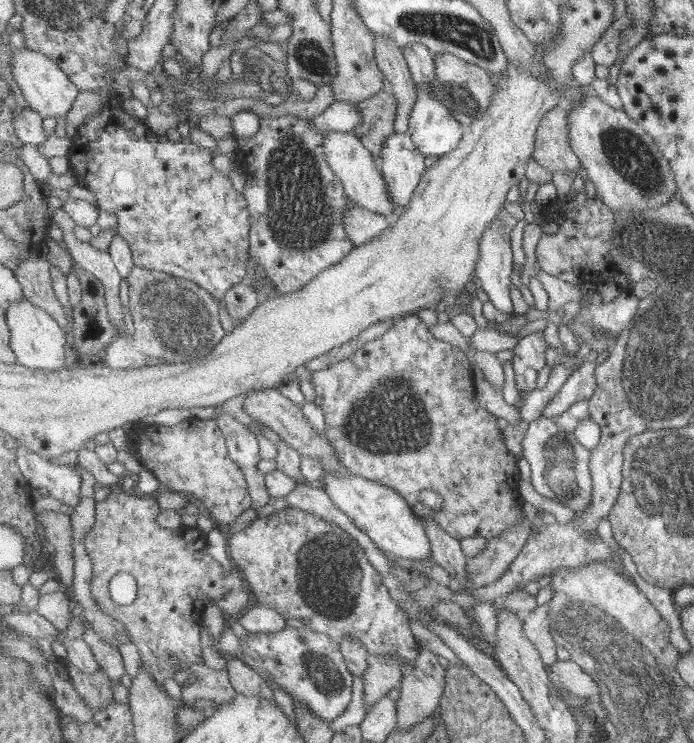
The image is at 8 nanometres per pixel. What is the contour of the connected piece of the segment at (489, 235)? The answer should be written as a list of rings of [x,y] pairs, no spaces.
[[[503,208],[503,212],[498,218],[491,223],[480,244],[479,262],[476,268],[476,278],[489,296],[489,300],[501,312],[505,314],[513,313],[513,302],[511,302],[511,272],[513,272],[513,250],[511,250],[511,234],[513,228],[520,224],[517,218],[513,218],[511,214],[507,214]]]

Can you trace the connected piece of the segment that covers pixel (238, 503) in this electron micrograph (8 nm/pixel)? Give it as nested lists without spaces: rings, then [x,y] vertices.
[[[191,418],[191,424],[186,429],[171,426],[157,426],[150,424],[139,427],[138,436],[133,436],[133,443],[137,442],[137,454],[145,469],[147,469],[159,483],[168,489],[185,497],[196,498],[203,503],[203,510],[214,517],[222,526],[235,522],[245,510],[251,508],[252,497],[248,490],[243,469],[229,456],[227,440],[223,432],[218,432],[213,423],[203,419]]]

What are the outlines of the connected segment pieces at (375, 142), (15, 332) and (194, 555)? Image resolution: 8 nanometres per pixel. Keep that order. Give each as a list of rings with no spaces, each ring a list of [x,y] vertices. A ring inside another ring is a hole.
[[[389,90],[379,91],[359,103],[359,112],[363,112],[363,123],[354,132],[379,161],[387,138],[396,132],[397,99]]]
[[[29,298],[13,302],[7,309],[6,321],[11,331],[11,349],[17,353],[21,365],[37,370],[61,370],[66,368],[65,344],[66,332],[61,324],[52,318],[41,306],[35,306]]]
[[[91,462],[91,473],[97,478],[95,494],[108,495],[105,500],[96,504],[96,523],[89,534],[85,535],[85,550],[93,564],[91,591],[97,607],[122,622],[130,633],[129,639],[139,650],[145,670],[149,670],[151,676],[159,682],[159,686],[163,686],[163,682],[174,671],[171,656],[177,654],[183,662],[182,666],[186,667],[190,674],[196,663],[203,663],[203,620],[207,605],[213,603],[219,606],[227,620],[236,620],[251,606],[251,598],[254,595],[241,570],[234,566],[230,573],[225,574],[223,566],[208,556],[203,531],[182,525],[177,529],[163,528],[155,521],[160,512],[155,496],[138,498],[133,491],[123,492],[121,476],[113,476],[107,469],[103,472],[99,470],[105,467],[101,462]],[[119,572],[128,572],[137,582],[136,599],[131,605],[119,605],[115,598],[111,598],[111,578],[115,578],[115,574]]]

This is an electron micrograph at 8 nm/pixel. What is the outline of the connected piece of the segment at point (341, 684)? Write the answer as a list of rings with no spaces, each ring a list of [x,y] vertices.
[[[290,628],[265,633],[249,632],[249,638],[241,640],[239,659],[262,678],[275,682],[293,700],[298,701],[315,716],[323,720],[335,720],[349,704],[355,690],[355,678],[351,677],[341,642],[328,634],[311,628]]]

